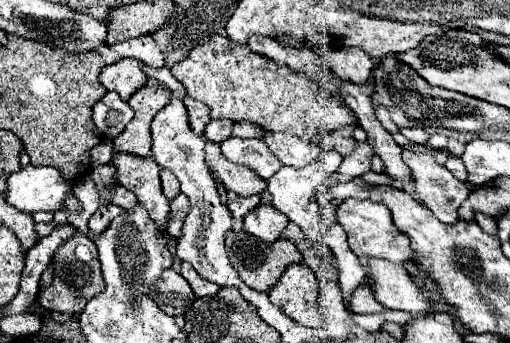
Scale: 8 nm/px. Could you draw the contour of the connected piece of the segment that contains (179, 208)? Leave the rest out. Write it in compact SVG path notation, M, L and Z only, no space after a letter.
M182 193L170 201L170 221L168 221L168 231L172 237L180 237L180 229L182 229L182 223L184 223L184 217L188 215L188 197L184 197Z

